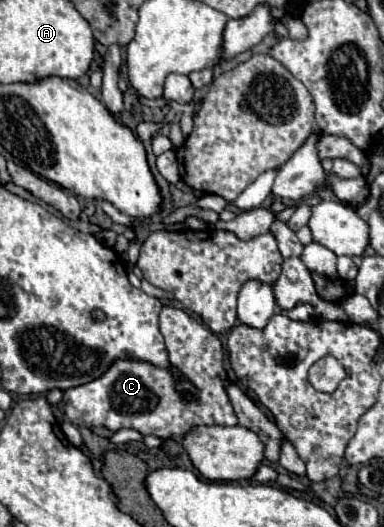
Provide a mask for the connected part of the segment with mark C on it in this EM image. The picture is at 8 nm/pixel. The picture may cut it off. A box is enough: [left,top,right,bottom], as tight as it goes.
[63,306,237,440]

